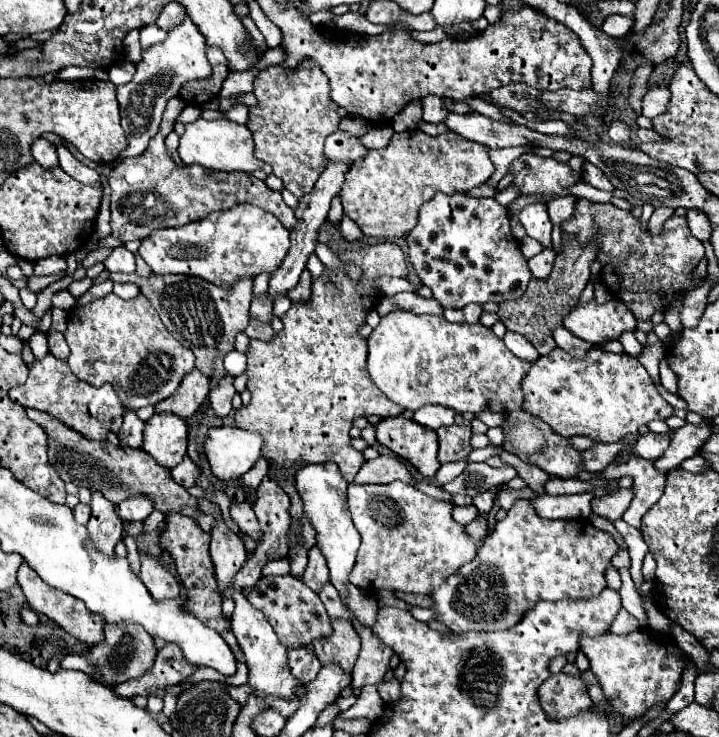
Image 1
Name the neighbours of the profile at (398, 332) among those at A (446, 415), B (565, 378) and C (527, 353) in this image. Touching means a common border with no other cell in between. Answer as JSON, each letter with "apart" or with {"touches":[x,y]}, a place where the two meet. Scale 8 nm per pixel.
{"A":{"touches":[438,405]},"B":{"touches":[522,388]},"C":{"touches":[514,353]}}

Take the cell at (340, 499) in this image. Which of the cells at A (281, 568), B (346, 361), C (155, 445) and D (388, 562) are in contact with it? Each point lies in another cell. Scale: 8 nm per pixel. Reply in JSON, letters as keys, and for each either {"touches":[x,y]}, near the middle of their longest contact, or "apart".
{"A":"apart","B":{"touches":[303,510]},"C":"apart","D":{"touches":[356,531]}}

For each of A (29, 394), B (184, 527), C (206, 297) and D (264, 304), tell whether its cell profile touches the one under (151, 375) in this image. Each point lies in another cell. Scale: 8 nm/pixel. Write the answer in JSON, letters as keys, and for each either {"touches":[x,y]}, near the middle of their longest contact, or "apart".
{"A":{"touches":[97,387]},"B":"apart","C":{"touches":[167,329]},"D":"apart"}

